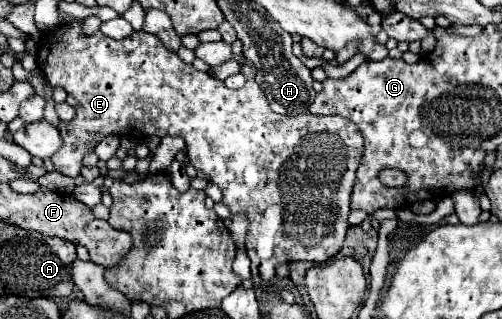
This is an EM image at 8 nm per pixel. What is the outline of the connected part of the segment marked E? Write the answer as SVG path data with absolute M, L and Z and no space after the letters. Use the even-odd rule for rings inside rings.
M82 22L62 24L40 46L38 68L50 86L62 86L78 100L76 116L70 122L60 120L56 126L64 144L52 156L52 162L60 174L78 178L82 158L94 152L96 144L108 134L142 134L138 138L180 136L186 142L186 154L192 166L202 170L222 190L222 202L230 212L246 214L250 222L246 250L264 280L276 276L276 264L294 260L322 264L340 252L350 226L348 214L356 168L364 152L362 134L348 118L314 114L280 116L270 110L264 92L254 80L248 80L240 90L228 90L222 80L198 72L192 64L184 64L176 52L164 48L156 36L146 32L132 32L130 38L112 40L102 32L82 36Z

